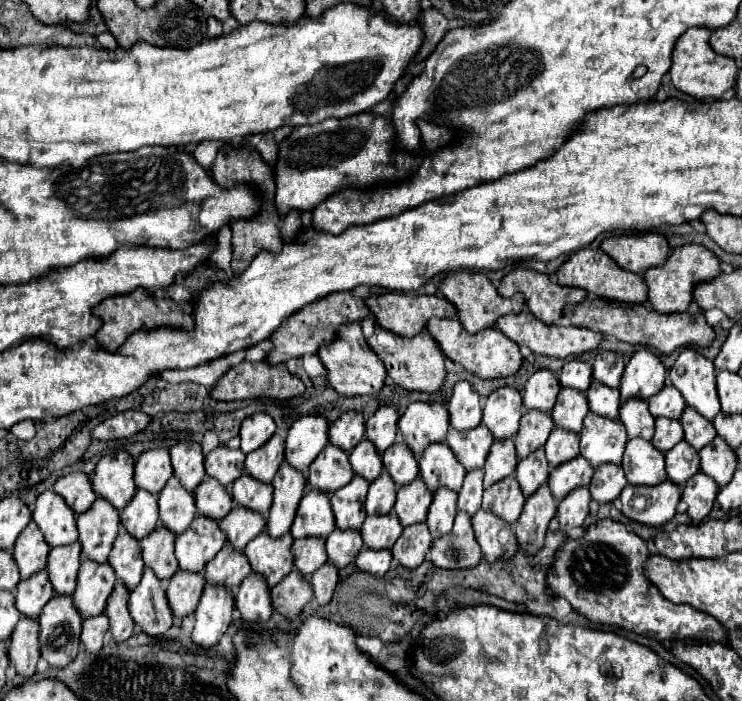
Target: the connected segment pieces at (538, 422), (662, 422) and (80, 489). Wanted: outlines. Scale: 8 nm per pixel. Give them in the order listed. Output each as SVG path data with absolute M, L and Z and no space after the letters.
M527 410L521 416L521 426L519 426L519 432L515 434L517 458L525 458L537 448L543 448L551 430L553 430L553 420L549 414Z
M659 418L655 422L655 436L653 436L653 446L659 448L663 454L669 452L677 442L683 440L683 428L679 420L669 420L669 418Z
M73 472L59 478L53 490L65 500L65 504L75 512L75 516L87 512L97 498L97 494L91 488L91 480L83 472Z

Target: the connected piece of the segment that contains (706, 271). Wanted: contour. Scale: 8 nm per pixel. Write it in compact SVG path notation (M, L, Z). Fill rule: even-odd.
M685 244L675 248L663 266L645 270L645 284L649 286L649 302L657 312L685 312L693 302L693 290L699 282L709 282L721 274L721 260L699 244Z

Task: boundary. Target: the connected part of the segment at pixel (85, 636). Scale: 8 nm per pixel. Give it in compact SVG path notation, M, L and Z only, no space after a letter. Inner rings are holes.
M105 614L83 620L83 634L81 634L83 648L87 652L101 652L107 630L109 630L109 620Z

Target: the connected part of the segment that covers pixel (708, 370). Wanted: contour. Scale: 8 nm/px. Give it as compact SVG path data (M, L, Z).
M687 348L677 356L669 376L673 386L681 390L687 406L695 408L707 420L713 420L713 416L719 414L721 406L715 390L713 362Z

